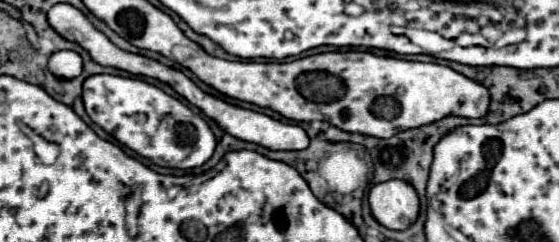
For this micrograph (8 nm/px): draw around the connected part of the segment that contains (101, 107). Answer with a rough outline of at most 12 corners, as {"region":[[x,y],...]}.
{"region":[[139,78],[83,82],[97,126],[157,166],[215,152],[201,116]]}

